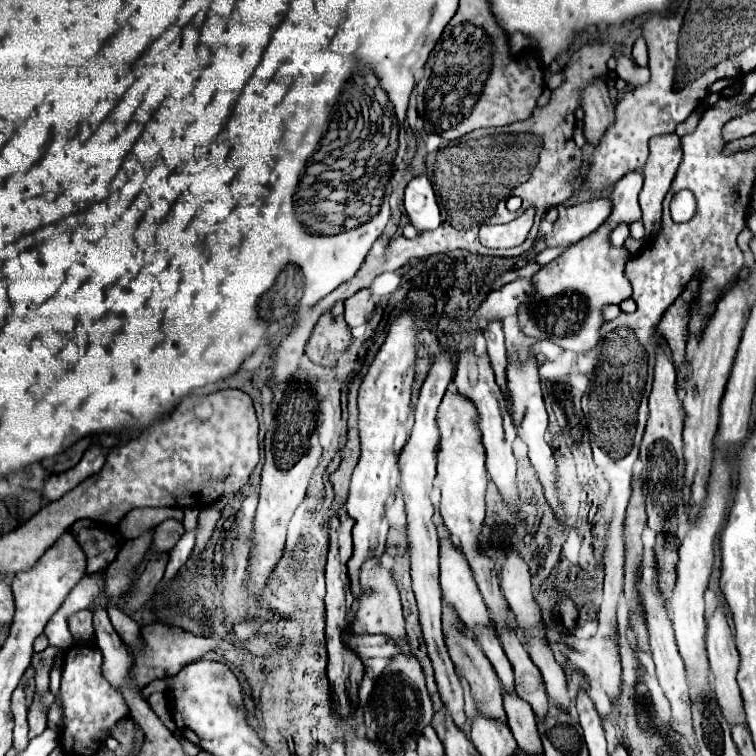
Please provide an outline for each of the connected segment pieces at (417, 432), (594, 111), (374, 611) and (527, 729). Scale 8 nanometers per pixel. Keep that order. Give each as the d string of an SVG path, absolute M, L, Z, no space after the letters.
M441 348L439 354L433 360L433 366L421 386L421 396L415 408L415 426L411 432L409 442L405 444L405 452L401 452L401 490L405 496L405 508L407 508L407 526L409 526L409 540L411 540L411 578L413 578L413 592L419 606L419 620L421 630L427 642L429 658L435 668L435 680L439 686L439 694L445 702L445 708L453 722L461 726L461 730L469 730L467 716L463 712L463 690L459 684L459 678L455 674L455 666L447 654L443 632L441 632L441 588L439 588L439 538L433 524L433 504L431 504L431 492L433 492L433 478L437 472L437 448L439 448L439 428L437 428L437 410L441 404L441 398L449 386L449 382L455 376L455 360L451 348Z
M595 78L581 90L581 108L585 112L585 138L591 144L597 144L605 126L613 124L613 104L609 100L609 92L605 86L605 78Z
M371 556L363 562L359 582L363 588L363 594L359 596L359 610L355 612L355 622L351 632L371 632L371 634L389 634L399 640L403 646L403 636L405 636L405 620L401 614L401 600L399 600L399 590L393 578L393 572L383 566L381 558Z
M503 690L503 706L507 712L507 724L523 752L541 752L541 740L531 706L513 692Z

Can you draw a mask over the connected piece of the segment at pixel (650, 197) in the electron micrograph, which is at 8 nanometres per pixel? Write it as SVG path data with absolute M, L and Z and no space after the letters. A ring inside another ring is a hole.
M677 134L653 136L649 140L649 158L643 166L645 184L639 194L639 204L643 210L643 224L647 238L659 232L661 220L661 202L671 188L671 180L681 164L683 150L681 138Z

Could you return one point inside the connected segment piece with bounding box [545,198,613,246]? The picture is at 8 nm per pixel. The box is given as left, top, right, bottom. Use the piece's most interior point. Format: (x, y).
(582, 219)

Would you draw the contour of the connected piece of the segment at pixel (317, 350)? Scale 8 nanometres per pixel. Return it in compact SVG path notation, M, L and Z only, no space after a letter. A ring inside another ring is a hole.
M325 312L313 328L313 334L307 342L305 354L311 362L333 368L337 364L337 356L351 344L351 330L345 324L343 316L331 316Z

